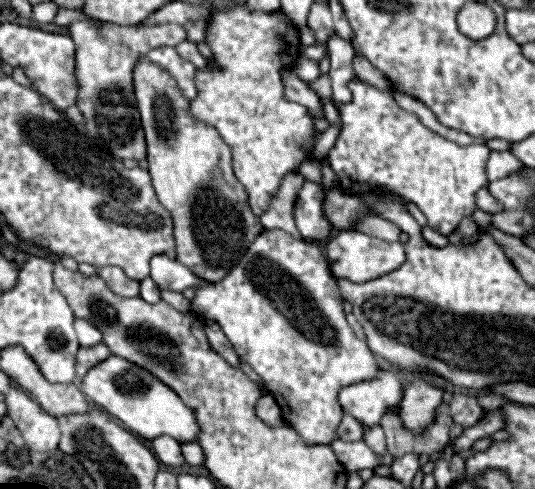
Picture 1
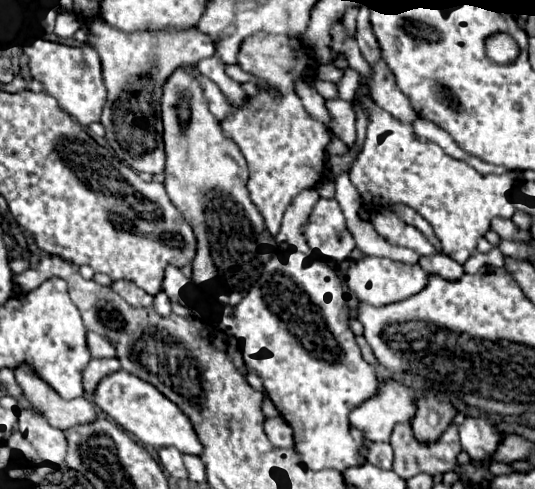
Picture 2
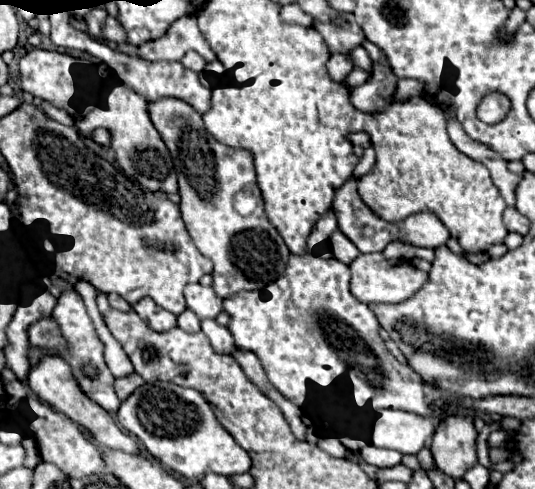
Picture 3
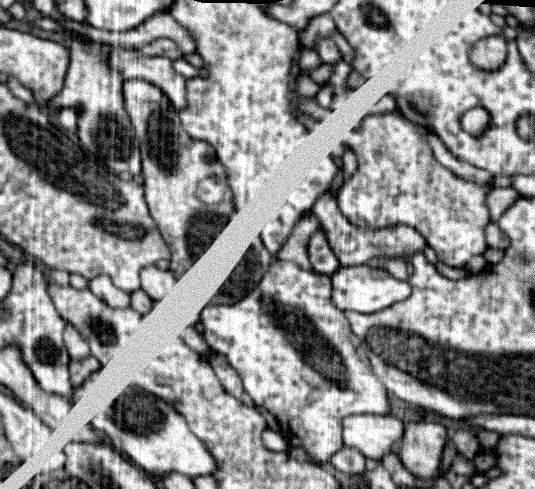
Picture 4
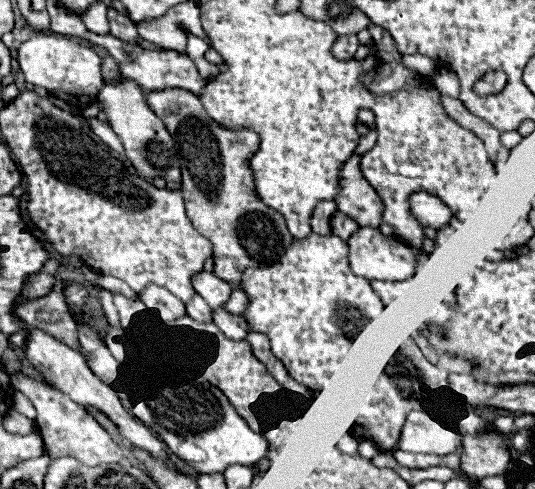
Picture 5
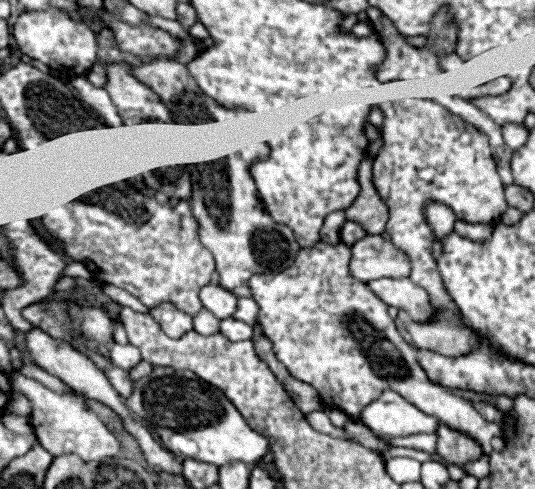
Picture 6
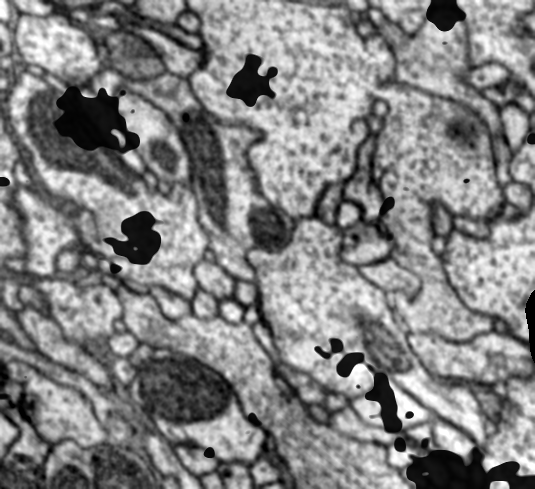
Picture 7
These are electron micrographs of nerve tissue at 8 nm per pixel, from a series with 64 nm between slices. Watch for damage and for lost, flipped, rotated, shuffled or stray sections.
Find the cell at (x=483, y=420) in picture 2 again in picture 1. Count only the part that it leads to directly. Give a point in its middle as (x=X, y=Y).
(x=465, y=410)

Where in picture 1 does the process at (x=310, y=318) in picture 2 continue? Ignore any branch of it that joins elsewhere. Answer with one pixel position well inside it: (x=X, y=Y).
(x=283, y=312)

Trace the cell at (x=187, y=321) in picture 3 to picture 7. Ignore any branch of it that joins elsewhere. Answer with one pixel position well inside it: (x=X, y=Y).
(x=204, y=305)

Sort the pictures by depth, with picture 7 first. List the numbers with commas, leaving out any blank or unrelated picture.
7, 6, 5, 3, 4, 1, 2

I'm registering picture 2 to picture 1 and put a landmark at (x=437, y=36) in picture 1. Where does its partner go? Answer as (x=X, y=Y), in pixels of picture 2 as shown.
(x=461, y=62)

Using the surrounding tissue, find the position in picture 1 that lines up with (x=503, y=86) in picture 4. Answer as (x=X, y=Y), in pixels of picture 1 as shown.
(x=491, y=51)

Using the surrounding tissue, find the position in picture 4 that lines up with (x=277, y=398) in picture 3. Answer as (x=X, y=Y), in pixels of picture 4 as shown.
(x=250, y=405)

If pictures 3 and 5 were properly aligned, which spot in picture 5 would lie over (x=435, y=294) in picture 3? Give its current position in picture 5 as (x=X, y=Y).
(x=462, y=293)

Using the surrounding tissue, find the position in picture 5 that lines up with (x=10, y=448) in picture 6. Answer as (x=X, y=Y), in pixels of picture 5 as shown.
(x=12, y=451)

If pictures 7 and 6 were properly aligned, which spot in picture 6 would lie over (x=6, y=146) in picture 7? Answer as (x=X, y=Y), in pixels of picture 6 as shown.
(x=0, y=122)

